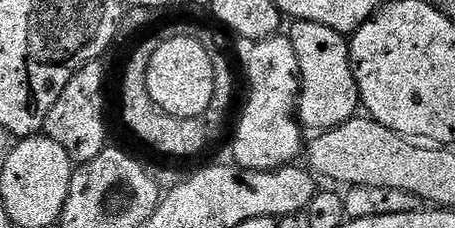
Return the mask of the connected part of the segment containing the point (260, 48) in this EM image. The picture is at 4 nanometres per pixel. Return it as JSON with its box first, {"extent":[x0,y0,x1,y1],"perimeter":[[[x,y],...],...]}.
{"extent":[235,33,305,171],"perimeter":[[[276,33],[268,39],[256,39],[247,51],[247,79],[251,82],[251,100],[243,107],[239,128],[235,131],[235,159],[242,170],[273,171],[294,164],[305,151],[304,128],[297,118],[296,103],[299,98],[301,80],[299,62],[293,49],[293,41],[286,34]]]}

